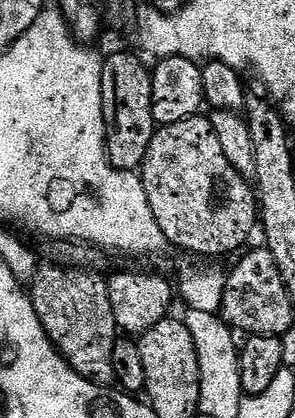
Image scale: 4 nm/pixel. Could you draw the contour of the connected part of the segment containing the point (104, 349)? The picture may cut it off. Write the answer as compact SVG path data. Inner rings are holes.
M42 262L32 276L33 308L52 341L74 371L93 383L112 384L113 354L117 351L119 328L111 301L108 278L85 267L64 267L61 263Z

